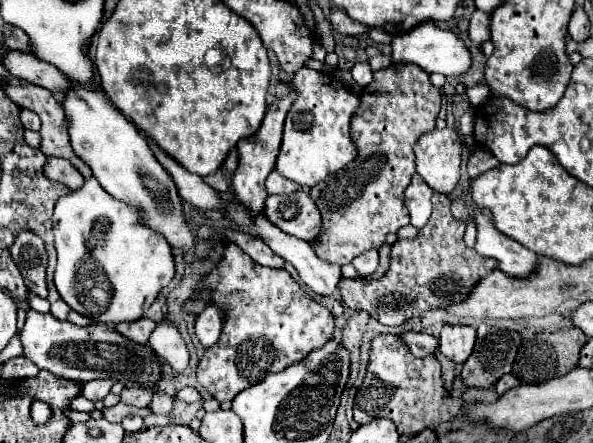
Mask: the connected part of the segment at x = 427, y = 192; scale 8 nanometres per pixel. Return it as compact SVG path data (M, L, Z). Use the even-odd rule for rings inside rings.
M414 173L410 185L404 191L404 203L406 203L406 209L410 211L412 225L418 229L422 229L426 225L426 221L430 219L430 213L432 213L430 197L432 197L432 193L434 191L422 181L422 177L418 177L418 173Z

